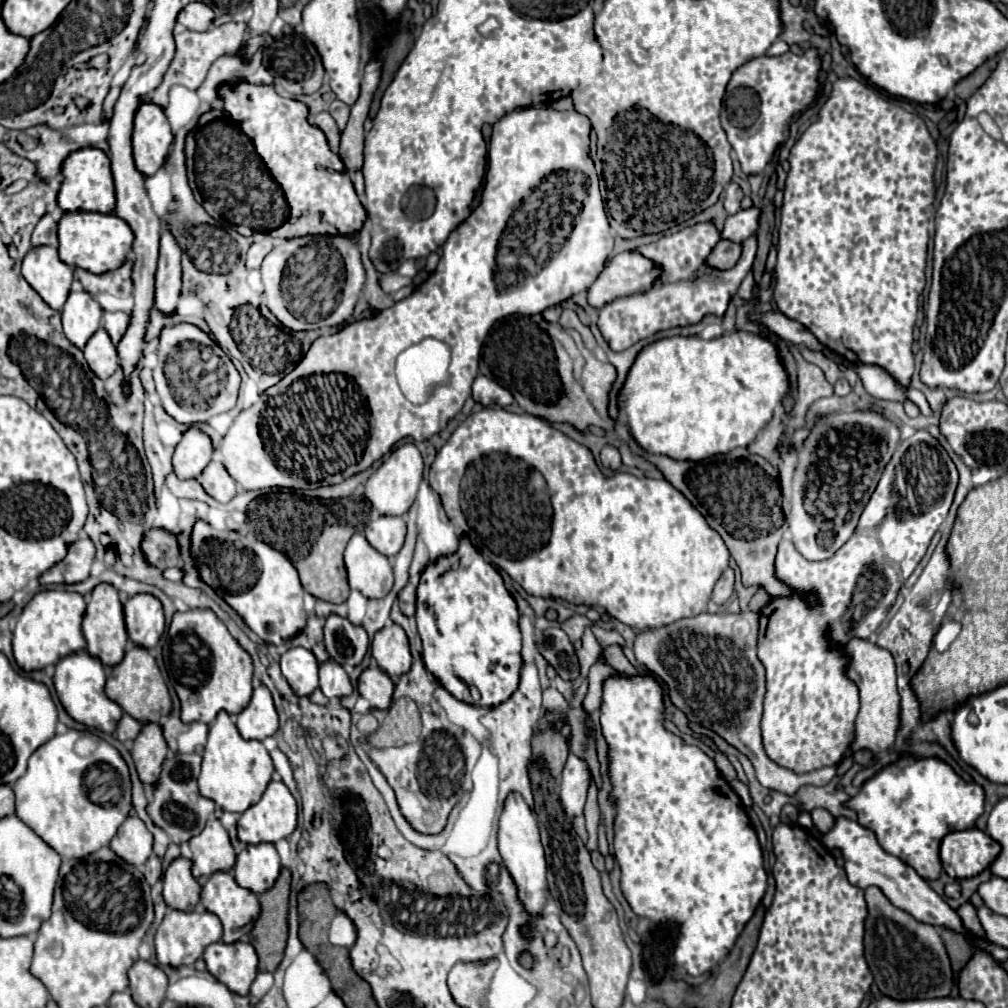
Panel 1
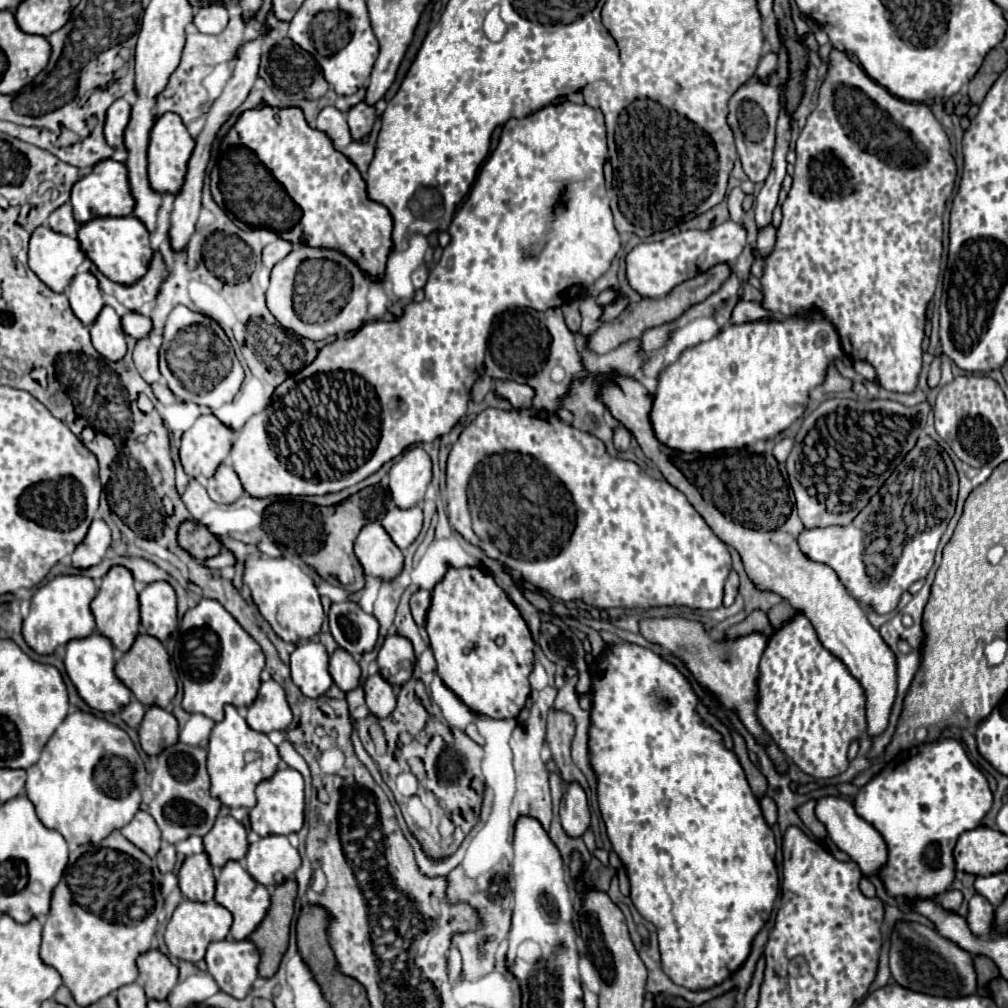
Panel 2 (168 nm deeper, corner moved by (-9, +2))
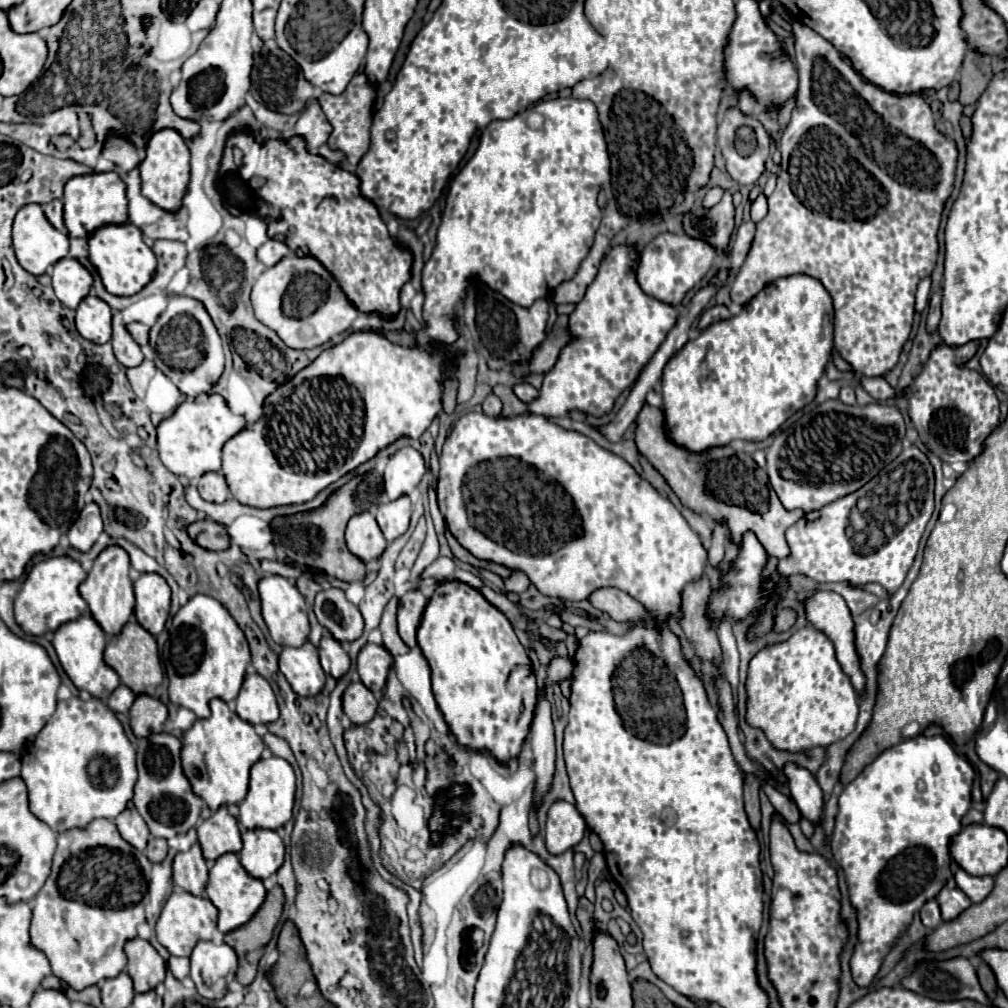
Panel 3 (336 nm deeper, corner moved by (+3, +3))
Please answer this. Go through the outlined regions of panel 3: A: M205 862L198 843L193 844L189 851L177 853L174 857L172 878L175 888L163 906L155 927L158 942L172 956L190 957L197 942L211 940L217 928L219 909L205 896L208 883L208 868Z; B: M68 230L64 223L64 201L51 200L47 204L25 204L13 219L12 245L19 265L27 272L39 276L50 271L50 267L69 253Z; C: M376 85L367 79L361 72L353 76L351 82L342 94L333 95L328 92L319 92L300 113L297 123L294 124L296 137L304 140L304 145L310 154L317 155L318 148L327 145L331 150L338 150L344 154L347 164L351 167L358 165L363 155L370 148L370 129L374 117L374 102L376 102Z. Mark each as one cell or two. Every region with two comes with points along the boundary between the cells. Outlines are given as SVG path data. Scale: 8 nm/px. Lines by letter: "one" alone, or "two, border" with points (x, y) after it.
A: two, border (175, 887), (178, 886), (194, 895), (204, 896)
B: two, border (42, 205), (42, 211), (48, 221), (57, 229), (67, 233)
C: two, border (315, 99), (331, 126), (326, 144)

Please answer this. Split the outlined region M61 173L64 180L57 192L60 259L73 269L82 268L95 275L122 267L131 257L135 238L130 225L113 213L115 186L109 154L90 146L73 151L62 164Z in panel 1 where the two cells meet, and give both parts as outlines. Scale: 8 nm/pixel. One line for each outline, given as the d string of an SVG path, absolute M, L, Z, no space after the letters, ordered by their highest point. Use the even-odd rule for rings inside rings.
M95 147L73 151L62 164L63 181L57 192L60 213L77 211L112 213L115 210L115 186L109 154Z
M113 212L60 213L58 220L59 257L71 268L82 268L98 275L114 271L130 259L134 233L130 225Z

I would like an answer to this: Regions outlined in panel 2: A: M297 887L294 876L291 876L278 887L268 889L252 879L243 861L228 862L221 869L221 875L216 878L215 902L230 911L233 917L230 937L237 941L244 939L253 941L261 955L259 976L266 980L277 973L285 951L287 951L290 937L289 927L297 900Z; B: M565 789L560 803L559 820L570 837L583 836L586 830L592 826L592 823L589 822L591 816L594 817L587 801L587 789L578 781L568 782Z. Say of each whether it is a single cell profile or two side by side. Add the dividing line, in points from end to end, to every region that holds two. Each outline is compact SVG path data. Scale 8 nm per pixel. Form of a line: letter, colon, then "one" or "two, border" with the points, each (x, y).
A: two, border (270, 889), (269, 906), (266, 913), (248, 938)
B: one

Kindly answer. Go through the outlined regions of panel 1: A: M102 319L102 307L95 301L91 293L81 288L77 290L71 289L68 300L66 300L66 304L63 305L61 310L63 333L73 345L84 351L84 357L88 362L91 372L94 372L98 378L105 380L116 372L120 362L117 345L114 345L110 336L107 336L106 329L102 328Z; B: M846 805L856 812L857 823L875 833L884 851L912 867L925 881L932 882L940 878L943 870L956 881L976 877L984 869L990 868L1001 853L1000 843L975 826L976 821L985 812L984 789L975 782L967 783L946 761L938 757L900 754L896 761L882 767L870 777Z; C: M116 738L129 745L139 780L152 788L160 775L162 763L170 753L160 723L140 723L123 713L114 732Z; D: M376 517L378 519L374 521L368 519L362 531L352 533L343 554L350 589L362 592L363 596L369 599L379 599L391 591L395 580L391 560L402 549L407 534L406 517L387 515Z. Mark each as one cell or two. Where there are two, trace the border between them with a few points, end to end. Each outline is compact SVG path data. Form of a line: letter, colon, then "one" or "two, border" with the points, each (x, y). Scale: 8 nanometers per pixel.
A: two, border (101, 328), (90, 338), (81, 349)
B: two, border (975, 826), (953, 830), (941, 840), (938, 848), (938, 857), (943, 869)
C: two, border (143, 724), (136, 735), (129, 745)
D: two, border (362, 531), (365, 538), (377, 550), (391, 559)

